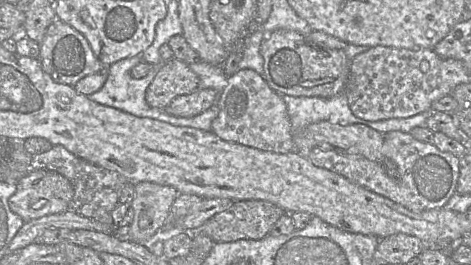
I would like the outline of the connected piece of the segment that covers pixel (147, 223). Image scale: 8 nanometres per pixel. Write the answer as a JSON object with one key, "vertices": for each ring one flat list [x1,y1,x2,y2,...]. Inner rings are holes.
{"vertices":[[152,182,135,184,135,196,130,204,133,220,124,230,125,237,138,244,151,240,165,226,178,195,178,191,172,186]]}

